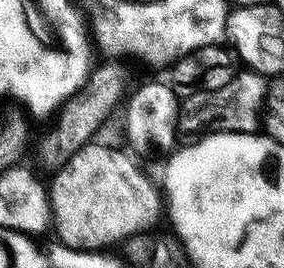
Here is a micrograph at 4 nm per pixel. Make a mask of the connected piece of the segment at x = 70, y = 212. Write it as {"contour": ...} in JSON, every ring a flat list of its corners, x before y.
{"contour":[[92,142,85,145,81,150,77,150,77,154,70,156,62,166,54,173,55,176,49,181,49,199,51,202,51,214,53,217,53,232,56,232,58,243,64,244,67,248,78,248,80,252,93,252,96,250,107,250,110,244,115,246,122,245,124,240,127,240,130,236,138,236,151,230,151,227,159,220,159,212,161,216,161,192,155,184,122,152,119,148,110,148,107,144,98,144,98,142]]}

